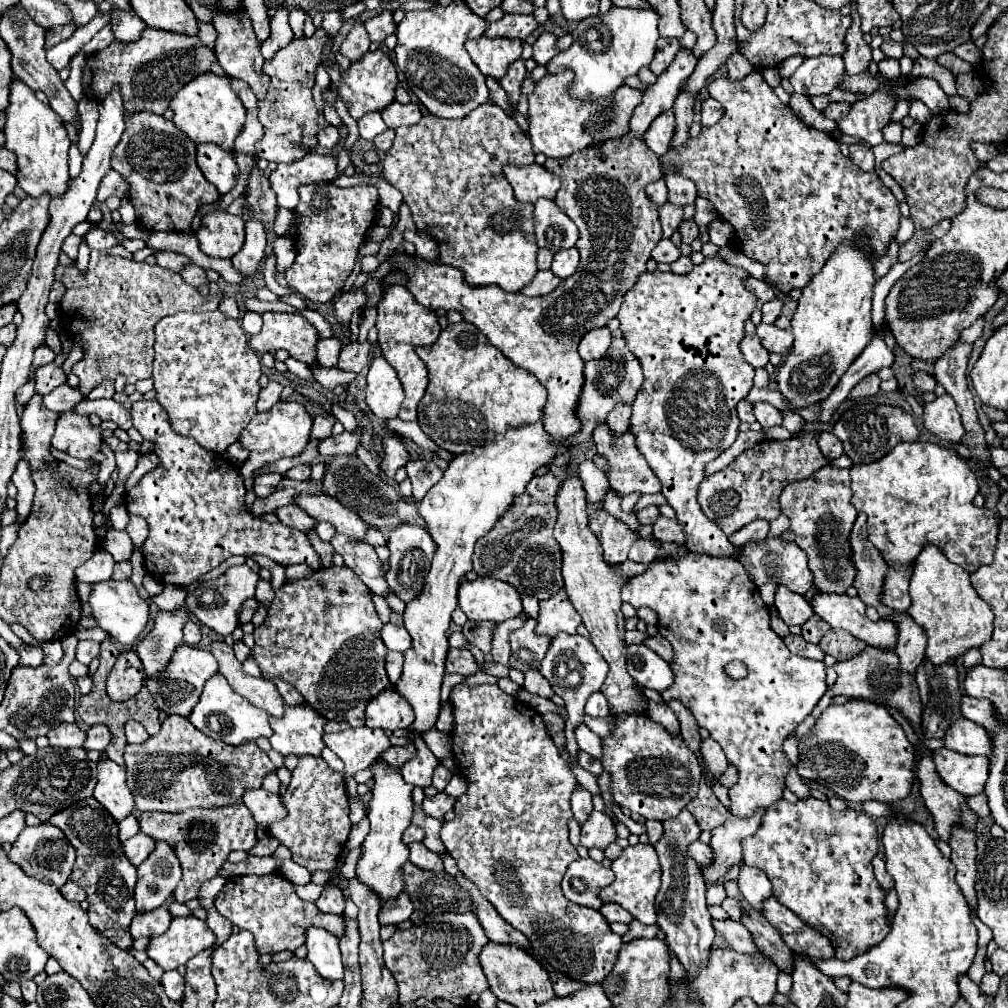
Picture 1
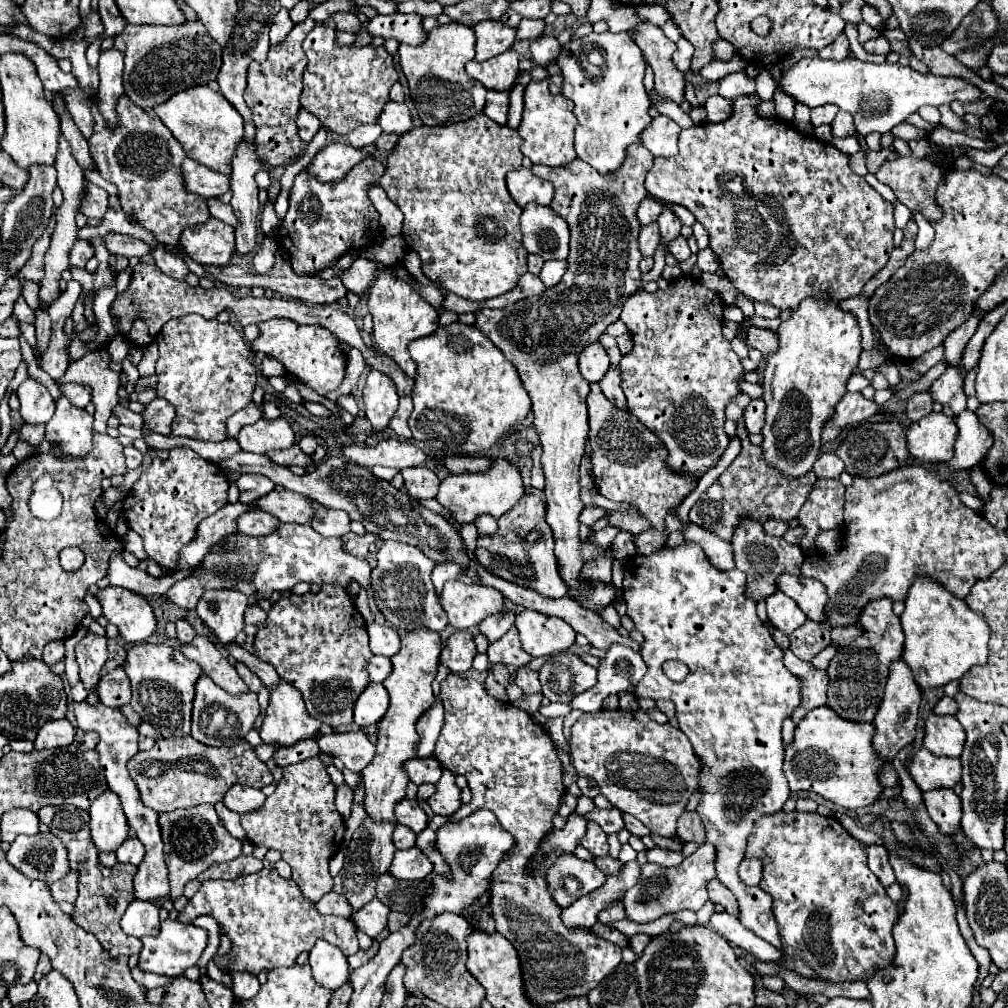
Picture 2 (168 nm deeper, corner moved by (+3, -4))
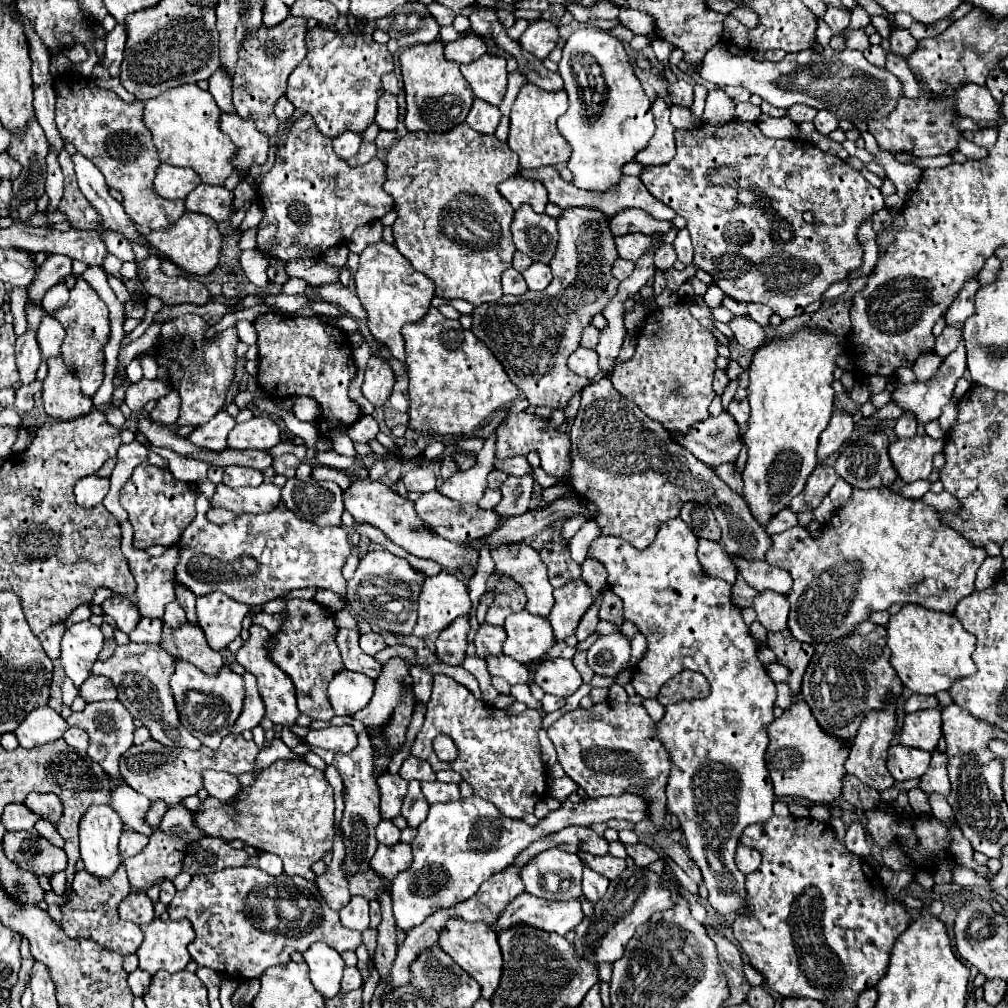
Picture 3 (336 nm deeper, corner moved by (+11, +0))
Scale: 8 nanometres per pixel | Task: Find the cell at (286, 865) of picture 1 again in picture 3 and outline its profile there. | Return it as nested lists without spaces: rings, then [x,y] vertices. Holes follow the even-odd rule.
[[[260,852],[258,856],[258,868],[266,874],[272,874],[272,876],[278,876],[282,874],[282,860],[274,854],[266,854],[266,852]]]

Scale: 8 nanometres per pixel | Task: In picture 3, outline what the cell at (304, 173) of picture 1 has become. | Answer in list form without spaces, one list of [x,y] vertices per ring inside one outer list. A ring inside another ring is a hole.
[[[362,142],[362,146],[360,146],[360,150],[358,150],[358,154],[354,156],[354,158],[350,158],[348,160],[348,164],[350,166],[362,166],[362,164],[366,164],[366,162],[370,162],[374,156],[376,156],[376,144],[368,144],[368,142]]]

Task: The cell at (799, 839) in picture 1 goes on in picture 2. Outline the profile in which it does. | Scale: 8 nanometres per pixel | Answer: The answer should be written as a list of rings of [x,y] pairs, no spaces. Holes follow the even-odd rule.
[[[778,812],[754,822],[744,858],[758,858],[762,862],[760,888],[774,900],[772,910],[780,926],[782,952],[786,958],[786,962],[778,964],[808,978],[840,982],[866,980],[878,968],[892,962],[896,952],[892,926],[898,920],[898,906],[888,898],[878,878],[870,872],[866,848],[868,844],[844,830],[836,818],[826,818],[818,812]]]

